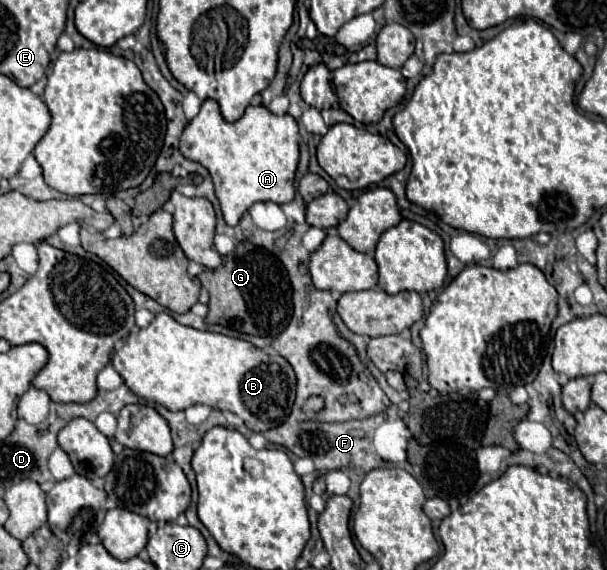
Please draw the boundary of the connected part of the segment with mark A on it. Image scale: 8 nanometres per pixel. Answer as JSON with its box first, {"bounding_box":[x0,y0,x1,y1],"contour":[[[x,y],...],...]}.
{"bounding_box":[180,100,298,226],"contour":[[[204,100],[198,116],[184,128],[182,138],[180,138],[180,152],[198,164],[202,164],[214,182],[216,198],[220,202],[222,216],[228,226],[236,226],[240,216],[254,204],[254,202],[276,202],[276,204],[286,204],[292,202],[294,198],[294,172],[298,164],[298,124],[290,114],[276,116],[264,106],[248,106],[246,114],[234,122],[228,124],[220,116],[220,108],[214,100]]]}

